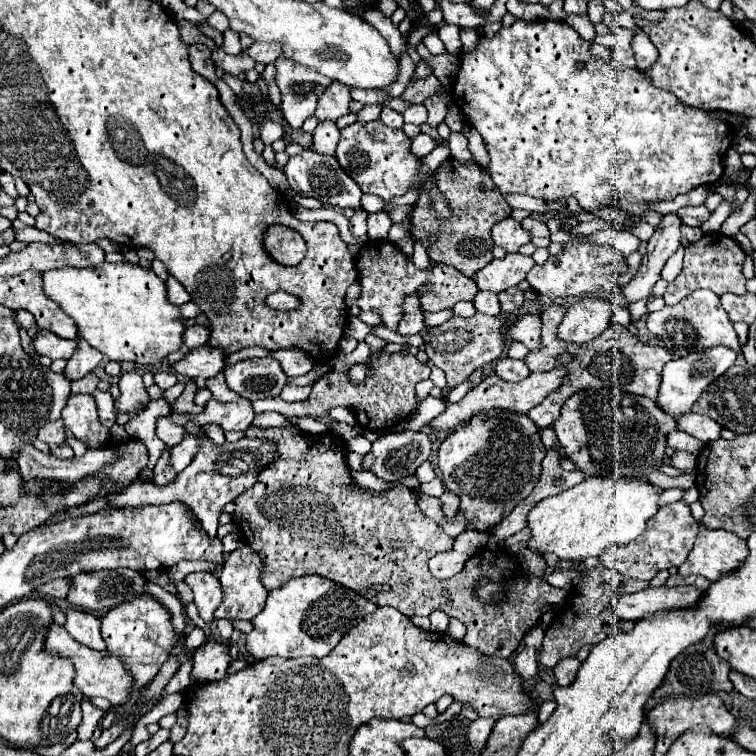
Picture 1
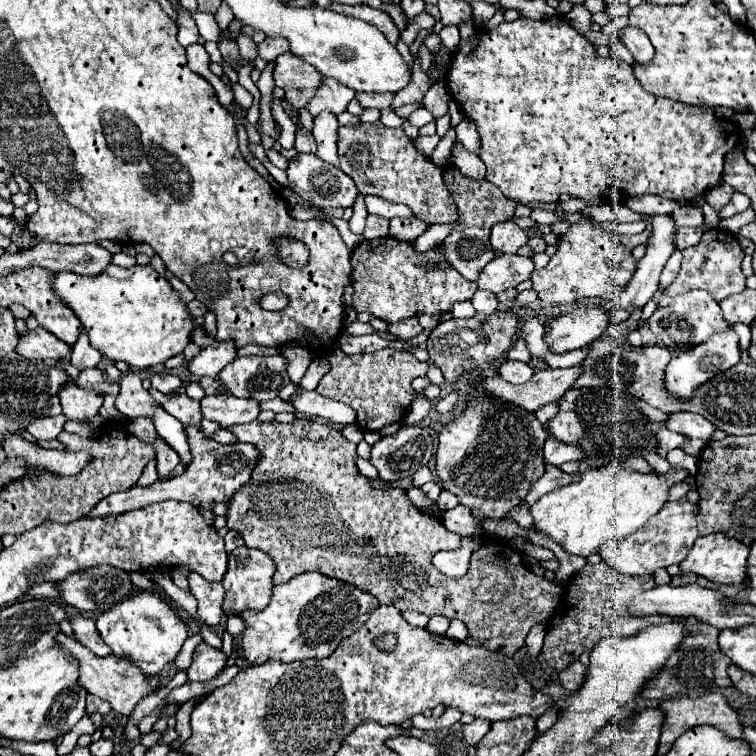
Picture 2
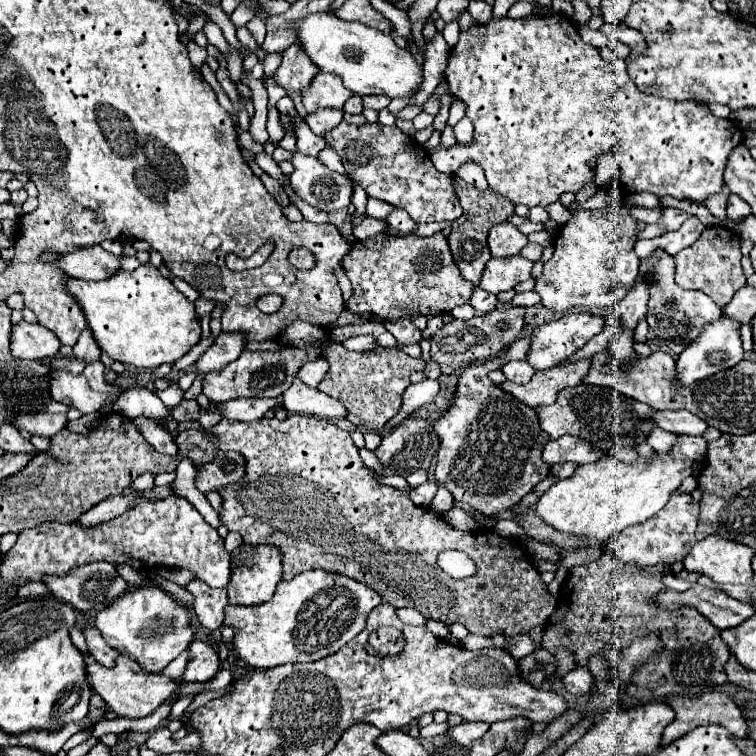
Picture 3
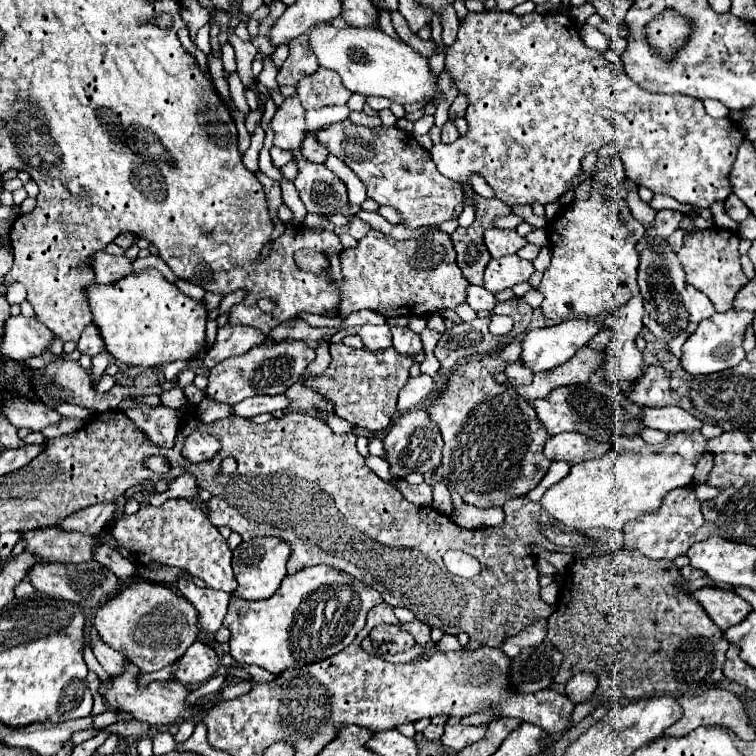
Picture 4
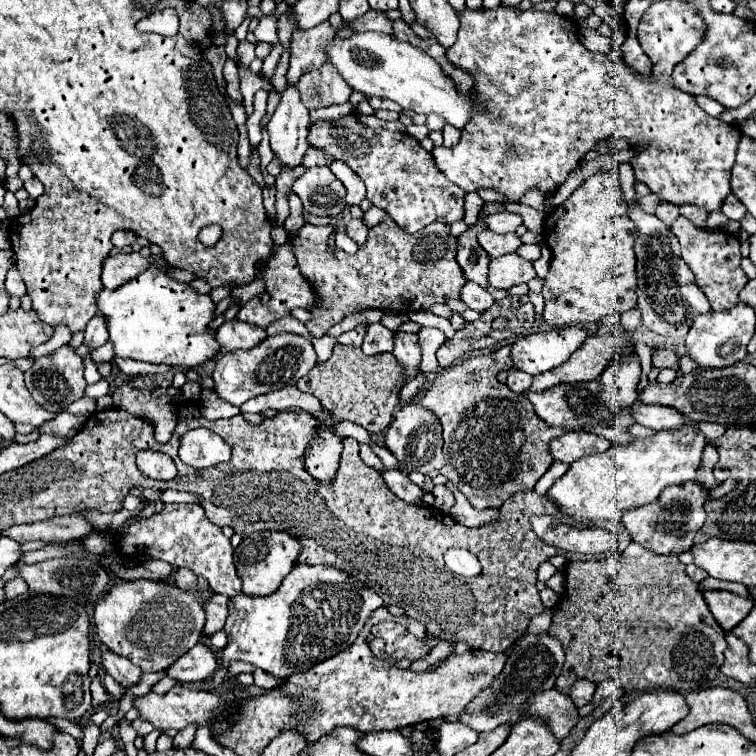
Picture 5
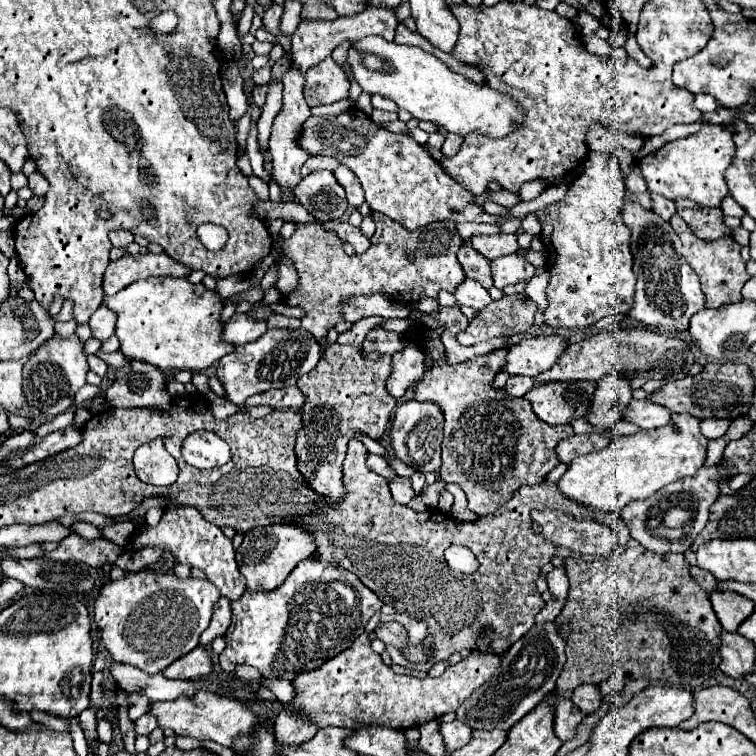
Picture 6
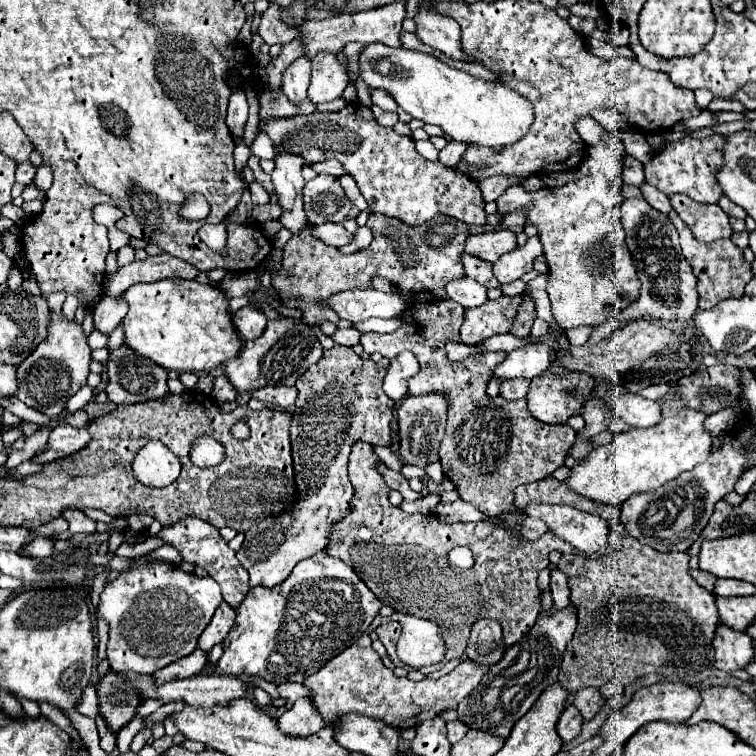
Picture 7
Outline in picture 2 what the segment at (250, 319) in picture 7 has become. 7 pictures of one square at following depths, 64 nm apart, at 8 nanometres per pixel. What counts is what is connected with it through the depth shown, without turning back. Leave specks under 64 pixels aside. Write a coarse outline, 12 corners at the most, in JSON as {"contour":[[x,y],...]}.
{"contour":[[214,342],[186,362],[192,376],[216,378],[236,358],[234,344]]}

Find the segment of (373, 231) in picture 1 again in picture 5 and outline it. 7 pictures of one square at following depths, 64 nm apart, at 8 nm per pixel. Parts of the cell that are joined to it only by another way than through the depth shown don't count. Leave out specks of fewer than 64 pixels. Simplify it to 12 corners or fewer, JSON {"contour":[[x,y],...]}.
{"contour":[[352,218],[346,232],[354,242],[364,244],[368,226],[360,218]]}

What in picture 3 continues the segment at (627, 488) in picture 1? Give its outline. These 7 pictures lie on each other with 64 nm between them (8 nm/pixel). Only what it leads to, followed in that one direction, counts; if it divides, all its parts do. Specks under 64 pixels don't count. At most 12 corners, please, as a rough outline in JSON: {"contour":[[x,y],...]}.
{"contour":[[702,436],[668,454],[582,464],[534,510],[600,546],[642,524],[704,458]]}

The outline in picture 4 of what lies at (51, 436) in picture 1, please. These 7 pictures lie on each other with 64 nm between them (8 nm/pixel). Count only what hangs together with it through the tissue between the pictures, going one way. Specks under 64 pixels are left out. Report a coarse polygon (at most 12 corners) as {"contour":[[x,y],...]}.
{"contour":[[8,394],[4,416],[16,428],[42,432],[62,416]]}

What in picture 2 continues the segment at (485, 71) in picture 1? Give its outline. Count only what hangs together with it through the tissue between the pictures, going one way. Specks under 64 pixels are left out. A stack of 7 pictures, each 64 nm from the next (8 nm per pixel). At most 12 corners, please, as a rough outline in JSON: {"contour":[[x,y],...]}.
{"contour":[[562,16],[462,40],[506,198],[692,198],[740,142]]}

